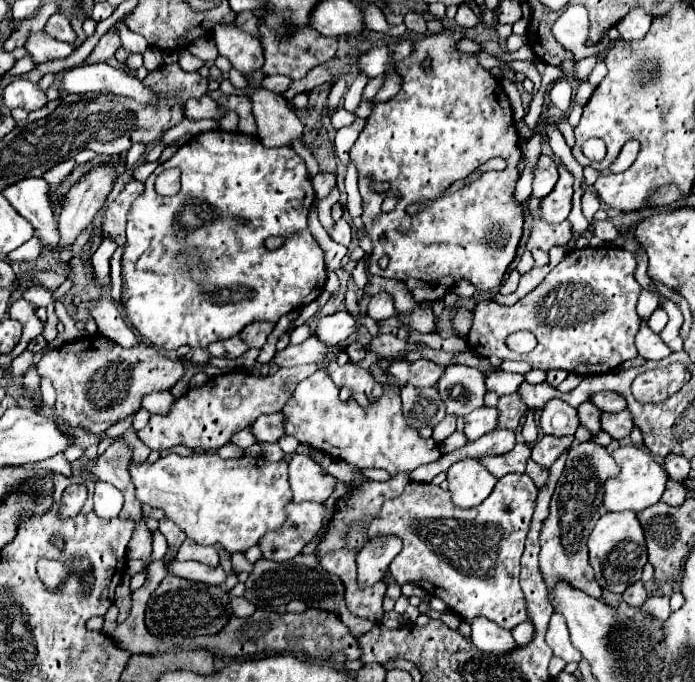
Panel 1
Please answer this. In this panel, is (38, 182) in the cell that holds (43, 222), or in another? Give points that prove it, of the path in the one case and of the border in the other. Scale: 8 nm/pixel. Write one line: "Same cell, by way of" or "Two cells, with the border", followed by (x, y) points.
Same cell, by way of (37, 202)

